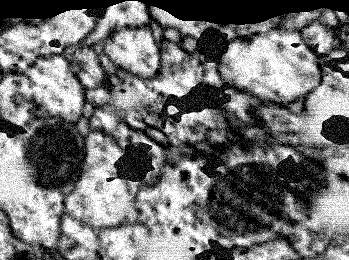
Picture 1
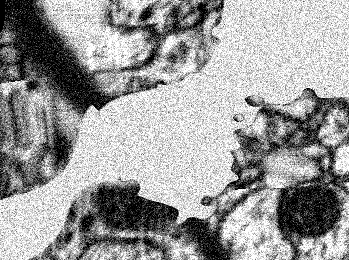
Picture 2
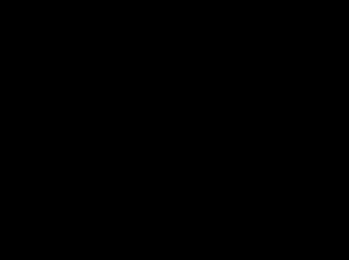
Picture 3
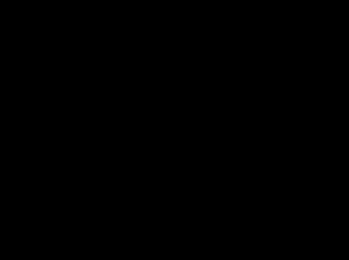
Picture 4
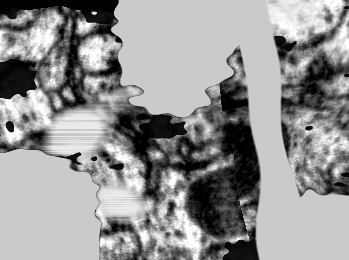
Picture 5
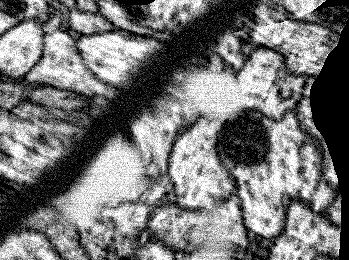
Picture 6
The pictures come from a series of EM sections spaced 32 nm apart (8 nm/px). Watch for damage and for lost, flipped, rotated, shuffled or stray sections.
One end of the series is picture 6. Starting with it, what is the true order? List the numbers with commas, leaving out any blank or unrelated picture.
6, 5, 2, 1

